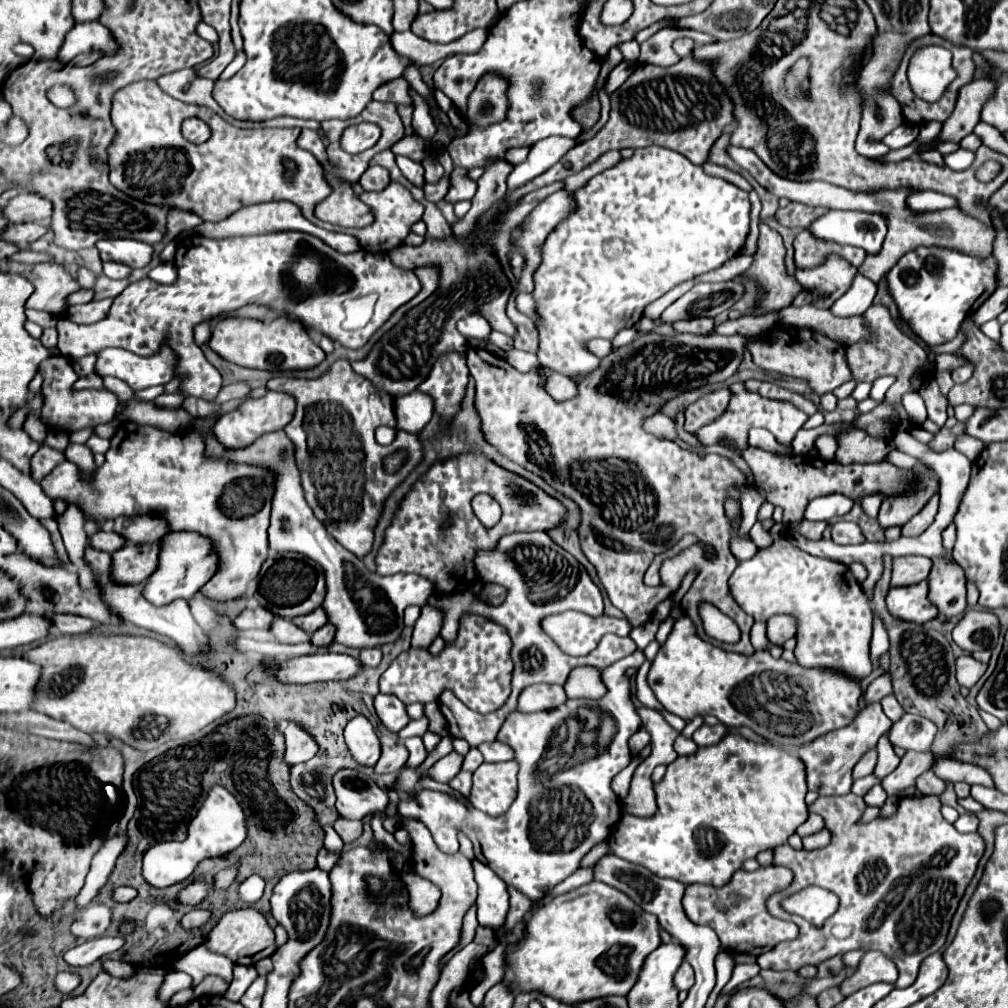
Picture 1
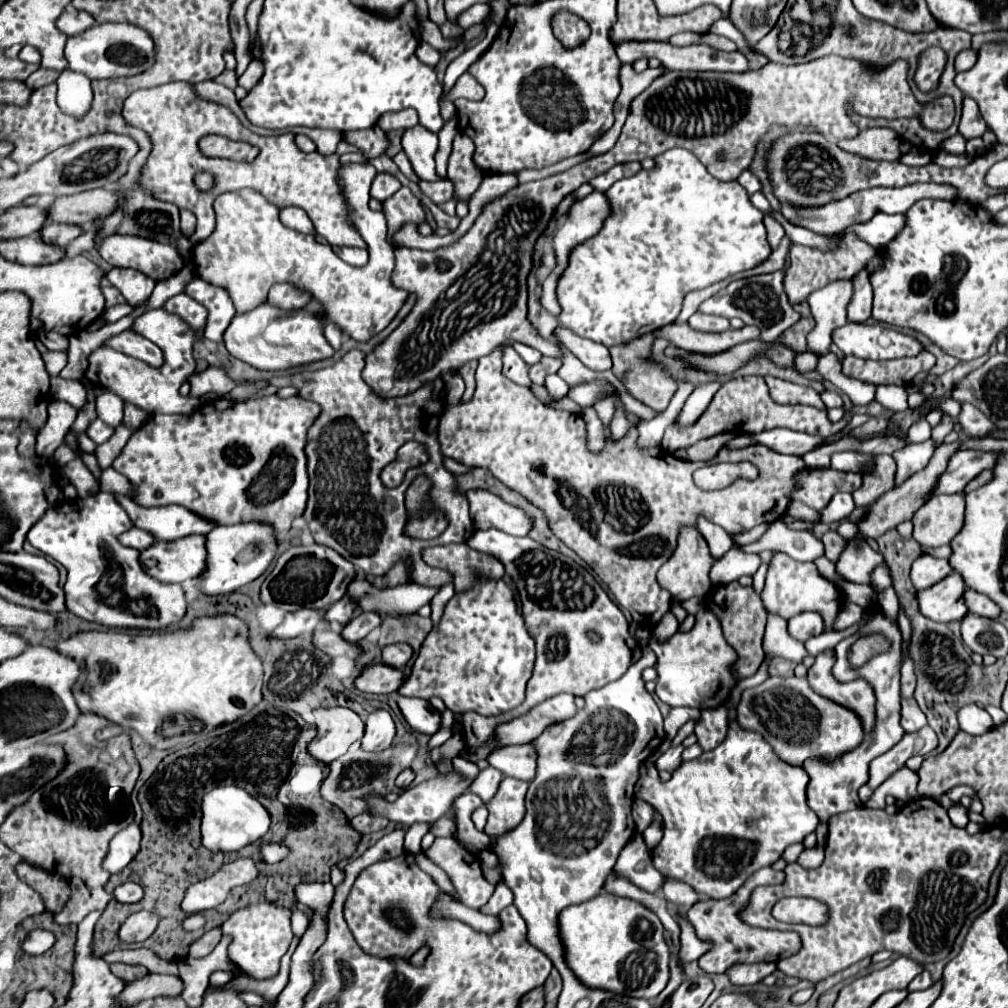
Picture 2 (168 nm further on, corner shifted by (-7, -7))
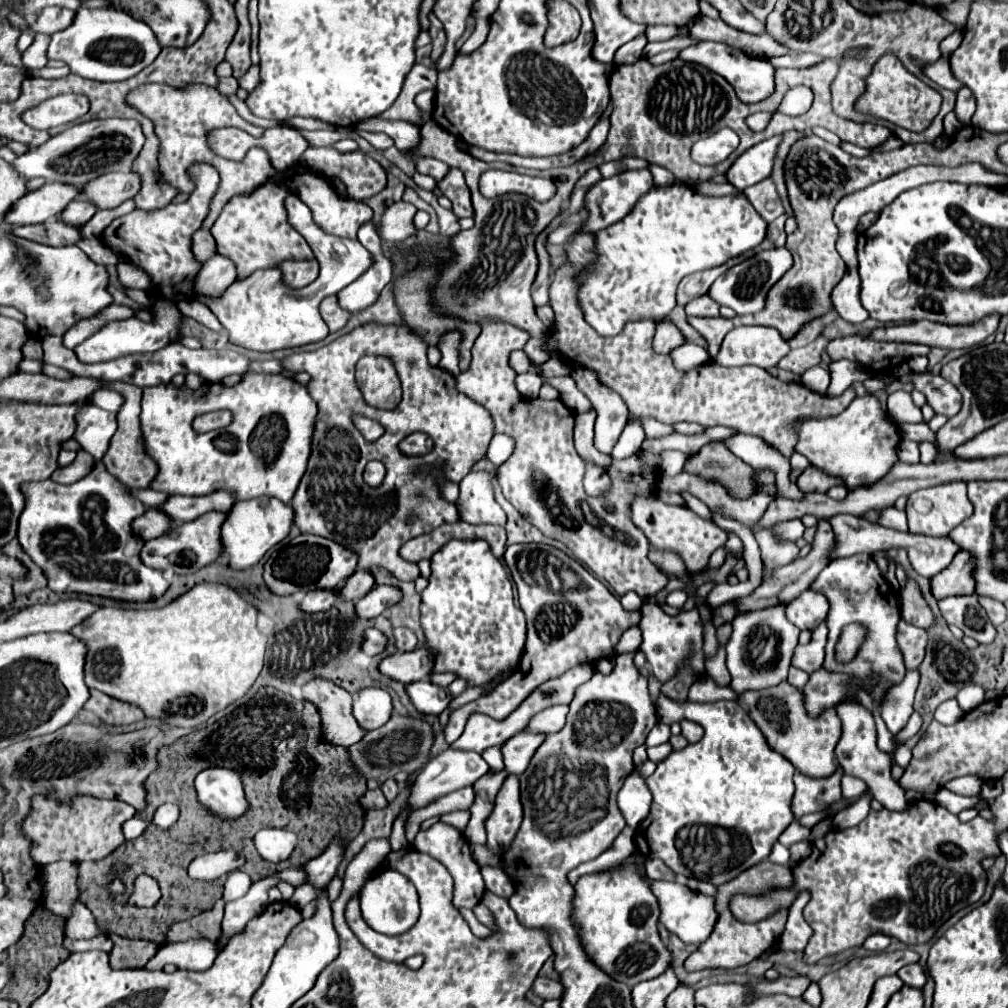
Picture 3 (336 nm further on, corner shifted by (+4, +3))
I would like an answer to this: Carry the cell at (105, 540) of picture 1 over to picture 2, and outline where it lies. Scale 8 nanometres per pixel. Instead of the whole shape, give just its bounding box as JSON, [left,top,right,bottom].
[120,528,156,550]

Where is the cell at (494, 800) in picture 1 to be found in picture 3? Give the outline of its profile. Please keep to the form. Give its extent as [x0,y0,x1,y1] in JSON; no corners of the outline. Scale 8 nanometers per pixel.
[473,774,523,866]

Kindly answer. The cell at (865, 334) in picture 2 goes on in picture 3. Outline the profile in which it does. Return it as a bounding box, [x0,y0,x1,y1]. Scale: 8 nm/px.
[867,316,999,348]

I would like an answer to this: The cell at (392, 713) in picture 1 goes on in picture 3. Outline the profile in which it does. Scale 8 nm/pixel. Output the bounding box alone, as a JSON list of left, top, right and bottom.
[405,680,451,716]

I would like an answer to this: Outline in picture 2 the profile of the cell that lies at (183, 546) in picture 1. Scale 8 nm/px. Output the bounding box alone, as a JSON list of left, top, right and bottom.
[200,522,278,596]

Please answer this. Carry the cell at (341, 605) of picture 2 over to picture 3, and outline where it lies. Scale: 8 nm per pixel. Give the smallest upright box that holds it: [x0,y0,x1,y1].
[337,570,375,602]

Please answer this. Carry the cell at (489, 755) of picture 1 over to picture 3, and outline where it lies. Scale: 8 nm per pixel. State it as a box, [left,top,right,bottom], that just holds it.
[501,732,543,776]

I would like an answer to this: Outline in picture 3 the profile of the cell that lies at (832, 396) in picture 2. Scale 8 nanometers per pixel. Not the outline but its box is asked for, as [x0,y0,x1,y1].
[801,366,829,396]

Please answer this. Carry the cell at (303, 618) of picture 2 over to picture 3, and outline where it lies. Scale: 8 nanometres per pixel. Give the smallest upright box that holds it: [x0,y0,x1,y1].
[299,590,339,614]

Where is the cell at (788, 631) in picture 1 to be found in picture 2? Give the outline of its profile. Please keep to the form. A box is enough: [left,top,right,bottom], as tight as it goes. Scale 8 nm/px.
[788,612,826,642]

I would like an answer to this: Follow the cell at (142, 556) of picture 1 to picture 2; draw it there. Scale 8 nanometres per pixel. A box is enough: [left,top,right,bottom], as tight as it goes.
[140,536,206,582]

